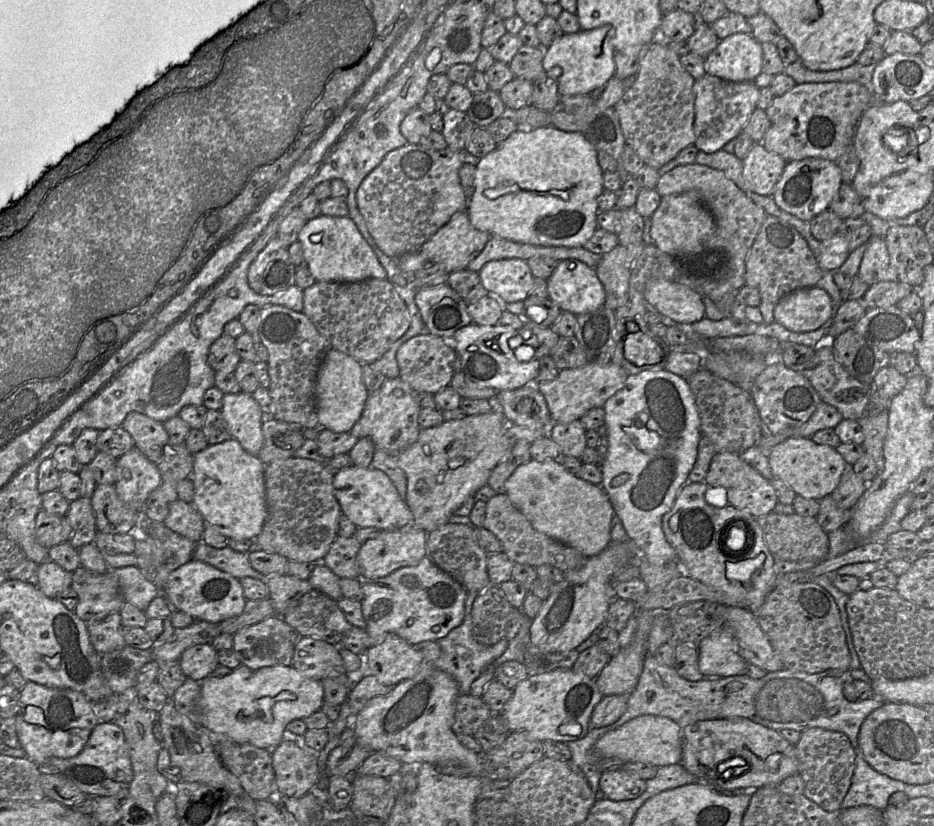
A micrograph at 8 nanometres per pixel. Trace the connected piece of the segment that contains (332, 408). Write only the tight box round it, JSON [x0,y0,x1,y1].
[316,348,370,433]

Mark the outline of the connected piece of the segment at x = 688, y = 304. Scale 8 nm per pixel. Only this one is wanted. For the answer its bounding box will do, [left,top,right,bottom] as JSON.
[645,281,705,324]

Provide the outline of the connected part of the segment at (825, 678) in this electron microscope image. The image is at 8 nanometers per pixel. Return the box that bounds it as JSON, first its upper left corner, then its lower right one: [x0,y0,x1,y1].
[565,653,883,798]

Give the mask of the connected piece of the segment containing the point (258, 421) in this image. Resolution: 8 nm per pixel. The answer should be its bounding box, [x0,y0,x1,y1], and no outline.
[220,391,264,455]

